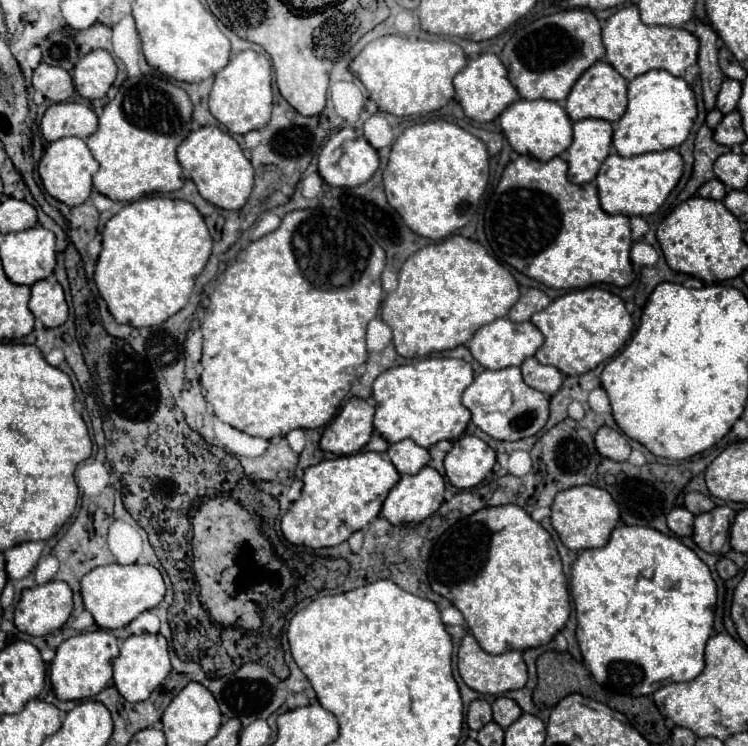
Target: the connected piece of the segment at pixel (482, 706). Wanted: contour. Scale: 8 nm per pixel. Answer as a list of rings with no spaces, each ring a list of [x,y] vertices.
[[[479,698],[479,700],[473,700],[469,704],[469,710],[467,710],[467,726],[471,730],[481,730],[491,720],[493,720],[493,714],[491,714],[491,704],[487,700]]]

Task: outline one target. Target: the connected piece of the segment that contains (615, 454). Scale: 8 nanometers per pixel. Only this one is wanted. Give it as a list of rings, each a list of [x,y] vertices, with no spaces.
[[[609,426],[599,428],[599,432],[595,434],[595,446],[601,452],[601,456],[617,460],[617,462],[627,460],[629,452],[631,452],[631,446],[625,440],[625,436]]]

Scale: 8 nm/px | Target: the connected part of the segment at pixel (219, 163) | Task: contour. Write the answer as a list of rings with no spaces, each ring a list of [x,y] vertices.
[[[203,126],[195,132],[191,132],[183,144],[177,148],[177,160],[183,166],[185,172],[189,172],[189,178],[197,184],[199,194],[225,210],[239,210],[247,202],[251,190],[253,190],[253,176],[255,170],[251,162],[245,158],[241,146],[237,144],[231,134],[223,132],[217,126]]]

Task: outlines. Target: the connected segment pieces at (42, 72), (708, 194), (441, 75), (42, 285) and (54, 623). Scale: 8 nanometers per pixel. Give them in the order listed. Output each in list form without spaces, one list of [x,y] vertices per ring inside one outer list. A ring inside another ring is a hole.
[[[41,62],[33,70],[33,88],[41,90],[53,102],[65,102],[73,94],[73,80],[67,70]]]
[[[717,178],[709,180],[709,184],[703,184],[703,186],[699,188],[699,196],[703,196],[703,198],[723,200],[725,194],[727,194],[727,188],[725,188],[725,184],[723,184],[721,180],[717,180]]]
[[[383,36],[369,42],[351,62],[351,72],[365,84],[381,112],[411,116],[435,112],[453,96],[453,78],[467,64],[465,52],[451,40],[409,40],[405,36]]]
[[[53,278],[39,280],[37,284],[31,286],[29,308],[33,316],[39,318],[47,328],[61,326],[69,318],[69,308],[65,302],[63,286]]]
[[[51,580],[43,586],[35,586],[31,590],[23,590],[21,600],[15,606],[15,626],[29,634],[29,636],[47,636],[55,630],[59,630],[73,610],[73,592],[67,582]]]

